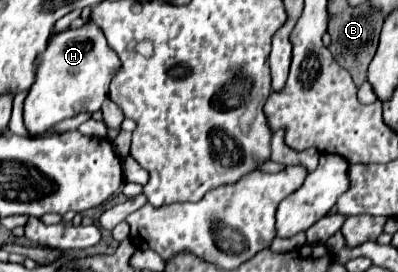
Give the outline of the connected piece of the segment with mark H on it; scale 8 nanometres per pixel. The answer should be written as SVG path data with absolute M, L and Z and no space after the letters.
M96 23L54 33L48 39L46 51L42 51L36 59L36 79L24 101L24 125L30 137L48 133L54 125L78 113L98 111L108 95L108 85L118 67L120 59Z

